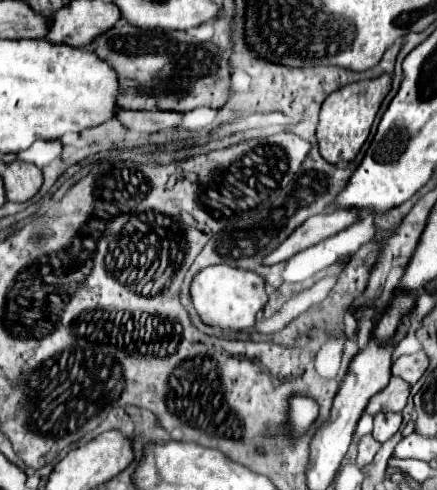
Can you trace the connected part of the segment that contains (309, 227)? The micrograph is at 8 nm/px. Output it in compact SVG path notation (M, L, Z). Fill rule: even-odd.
M356 207L352 209L338 209L334 213L324 213L324 215L314 215L310 219L306 219L276 251L272 251L264 263L266 265L274 265L274 263L282 263L288 261L290 257L294 257L296 253L332 237L334 233L350 227L350 223L354 223L356 219L360 219L360 211Z

